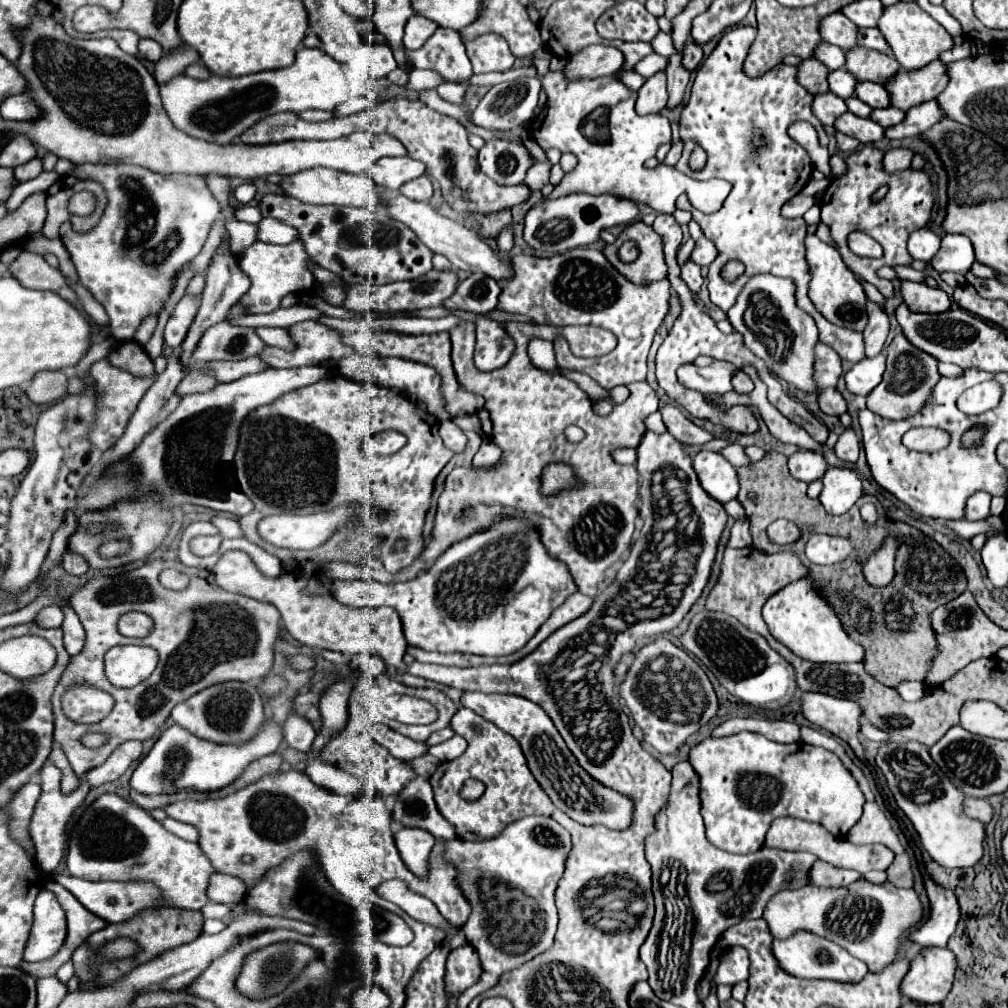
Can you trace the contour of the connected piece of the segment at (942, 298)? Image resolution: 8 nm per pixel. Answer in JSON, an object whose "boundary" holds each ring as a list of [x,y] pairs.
{"boundary":[[[901,281],[901,297],[911,311],[917,313],[941,313],[949,309],[949,297],[941,289],[927,287],[925,283]]]}

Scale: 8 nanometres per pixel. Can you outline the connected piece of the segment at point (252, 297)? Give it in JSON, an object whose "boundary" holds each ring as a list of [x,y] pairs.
{"boundary":[[[299,237],[289,245],[255,241],[237,257],[237,263],[241,271],[251,279],[251,287],[241,299],[241,303],[249,309],[249,313],[270,313],[280,307],[281,299],[285,295],[313,291],[317,287],[317,279],[309,269],[311,257],[307,257],[307,253],[303,251],[303,241]]]}

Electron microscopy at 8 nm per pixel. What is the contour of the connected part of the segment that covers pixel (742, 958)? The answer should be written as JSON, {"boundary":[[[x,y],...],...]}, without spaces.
{"boundary":[[[727,947],[719,955],[719,969],[713,977],[717,985],[733,985],[733,999],[743,1001],[747,993],[747,980],[749,977],[749,957],[743,947]]]}

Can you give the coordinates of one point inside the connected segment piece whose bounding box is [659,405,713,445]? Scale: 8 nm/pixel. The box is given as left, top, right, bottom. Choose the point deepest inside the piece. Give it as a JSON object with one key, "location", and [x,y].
{"location":[683,429]}

